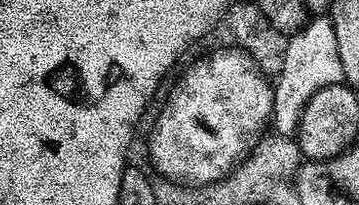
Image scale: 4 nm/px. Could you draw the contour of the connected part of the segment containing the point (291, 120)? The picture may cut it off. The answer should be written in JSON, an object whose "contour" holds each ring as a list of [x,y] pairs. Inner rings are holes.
{"contour":[[[312,17],[306,26],[287,38],[282,70],[275,83],[276,88],[279,89],[278,102],[274,106],[277,116],[274,123],[276,132],[288,136],[294,135],[298,131],[307,101],[317,92],[321,92],[321,88],[329,88],[338,82],[343,82],[343,73],[341,56],[337,52],[337,32],[330,17]]]}

